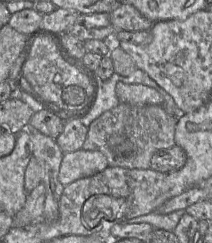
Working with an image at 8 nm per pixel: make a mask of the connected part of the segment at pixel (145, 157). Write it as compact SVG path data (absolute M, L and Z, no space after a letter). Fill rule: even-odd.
M120 103L88 126L87 138L105 155L109 166L148 169L154 153L176 145L177 120L160 105Z

